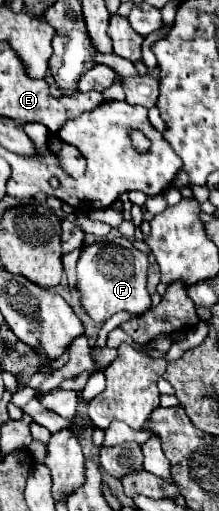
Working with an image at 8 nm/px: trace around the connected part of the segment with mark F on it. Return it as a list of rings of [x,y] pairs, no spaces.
[[[124,237],[112,241],[100,241],[82,247],[78,261],[78,289],[82,297],[82,307],[94,321],[106,321],[118,311],[130,311],[142,315],[150,309],[150,293],[146,289],[148,281],[148,255],[132,245]]]

